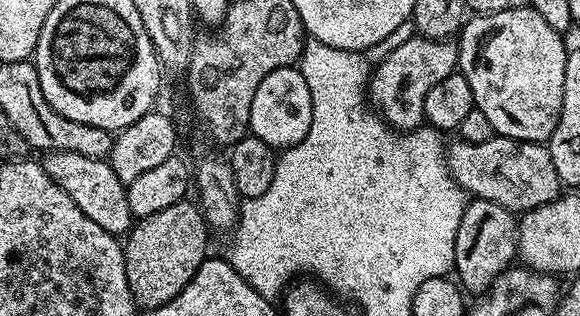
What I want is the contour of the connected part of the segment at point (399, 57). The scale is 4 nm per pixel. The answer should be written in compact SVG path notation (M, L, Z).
M413 36L407 42L402 42L382 63L377 63L373 70L378 78L372 74L369 79L374 82L374 90L378 90L378 98L386 102L382 111L394 118L392 126L399 131L414 130L423 125L426 113L424 112L424 96L432 92L435 84L440 84L444 76L455 73L458 65L458 47L450 40L431 40L421 36Z

